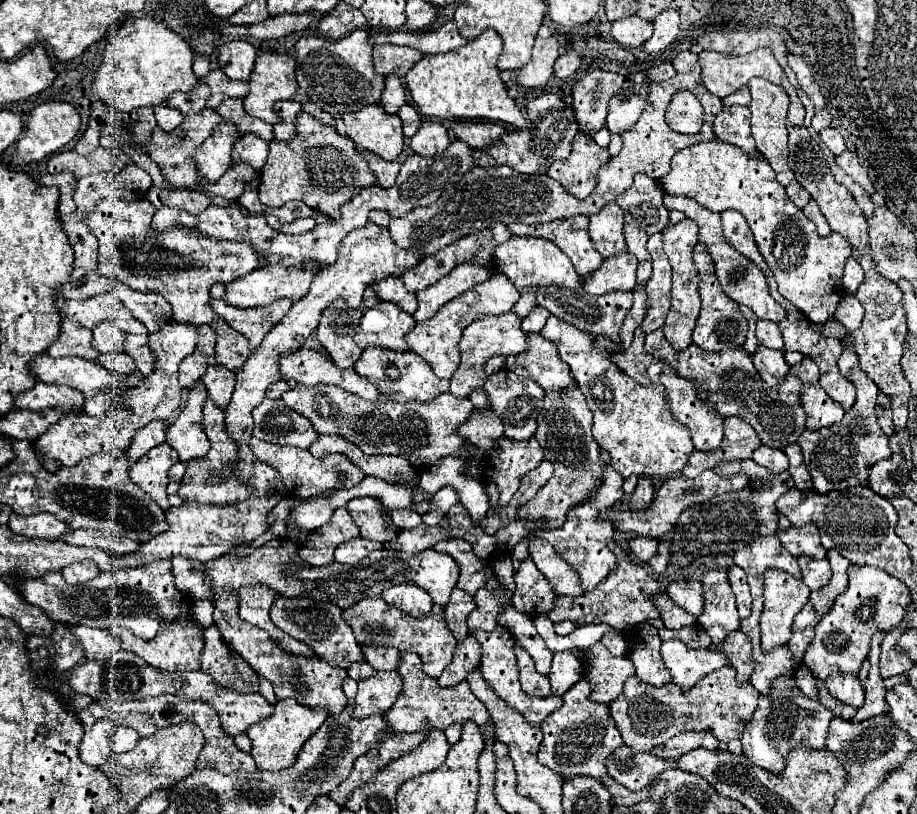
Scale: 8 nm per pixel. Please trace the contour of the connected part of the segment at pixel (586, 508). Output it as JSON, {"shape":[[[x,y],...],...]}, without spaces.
{"shape":[[[603,450],[603,462],[605,462],[605,476],[603,476],[603,484],[597,488],[597,494],[593,500],[573,508],[573,512],[569,510],[567,514],[567,522],[563,528],[557,530],[547,530],[547,532],[539,532],[537,538],[549,542],[557,554],[561,554],[561,558],[579,574],[581,584],[585,591],[591,591],[601,580],[605,580],[605,576],[609,576],[609,572],[615,568],[617,558],[609,548],[609,542],[613,542],[615,530],[611,526],[611,522],[605,522],[599,518],[599,512],[605,508],[615,506],[615,502],[621,500],[623,496],[623,478],[609,466],[609,456]]]}

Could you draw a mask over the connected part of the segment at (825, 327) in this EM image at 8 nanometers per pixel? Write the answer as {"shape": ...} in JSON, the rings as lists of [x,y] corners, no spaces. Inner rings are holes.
{"shape":[[[835,318],[833,320],[827,320],[825,324],[819,324],[819,328],[821,328],[821,334],[823,336],[833,336],[833,338],[843,338],[847,332],[845,332],[845,328],[841,326],[841,322],[837,322]]]}

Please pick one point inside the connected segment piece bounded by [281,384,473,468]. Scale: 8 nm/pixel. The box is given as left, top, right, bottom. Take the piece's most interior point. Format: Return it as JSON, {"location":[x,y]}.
{"location":[424,432]}

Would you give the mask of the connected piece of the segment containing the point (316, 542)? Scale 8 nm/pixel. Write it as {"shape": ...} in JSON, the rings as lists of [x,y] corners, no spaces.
{"shape":[[[337,508],[333,520],[325,524],[325,528],[317,528],[309,532],[307,540],[301,544],[301,558],[313,566],[325,566],[333,562],[333,552],[339,544],[357,538],[359,528],[351,520],[345,508]]]}

